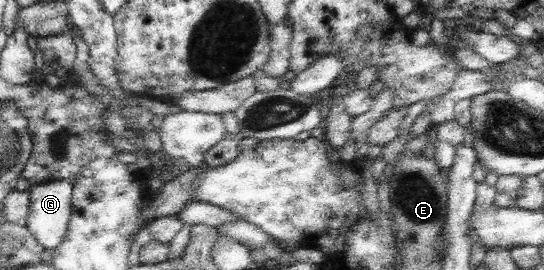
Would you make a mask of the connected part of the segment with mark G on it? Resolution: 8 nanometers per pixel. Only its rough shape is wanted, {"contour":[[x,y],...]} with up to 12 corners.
{"contour":[[73,184],[30,186],[28,230],[54,250],[72,216]]}

